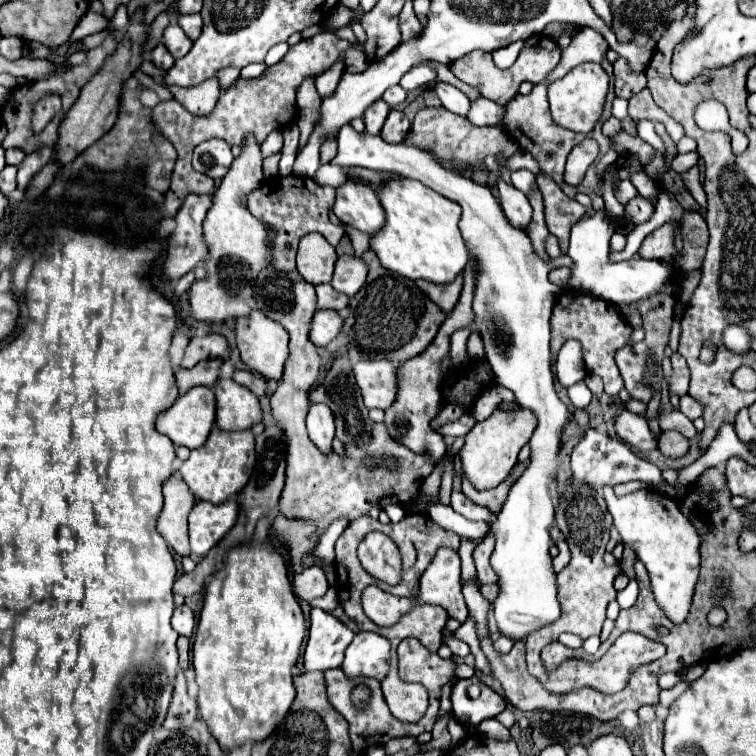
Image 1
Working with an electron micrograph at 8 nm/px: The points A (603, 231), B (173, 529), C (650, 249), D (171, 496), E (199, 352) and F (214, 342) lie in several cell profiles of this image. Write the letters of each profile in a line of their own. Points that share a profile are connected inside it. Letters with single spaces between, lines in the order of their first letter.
A
B D
C
E F

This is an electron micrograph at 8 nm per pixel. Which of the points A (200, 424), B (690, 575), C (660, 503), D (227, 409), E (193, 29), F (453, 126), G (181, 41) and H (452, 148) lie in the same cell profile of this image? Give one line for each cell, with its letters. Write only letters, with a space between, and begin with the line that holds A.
A
B C
D
E
F H
G

